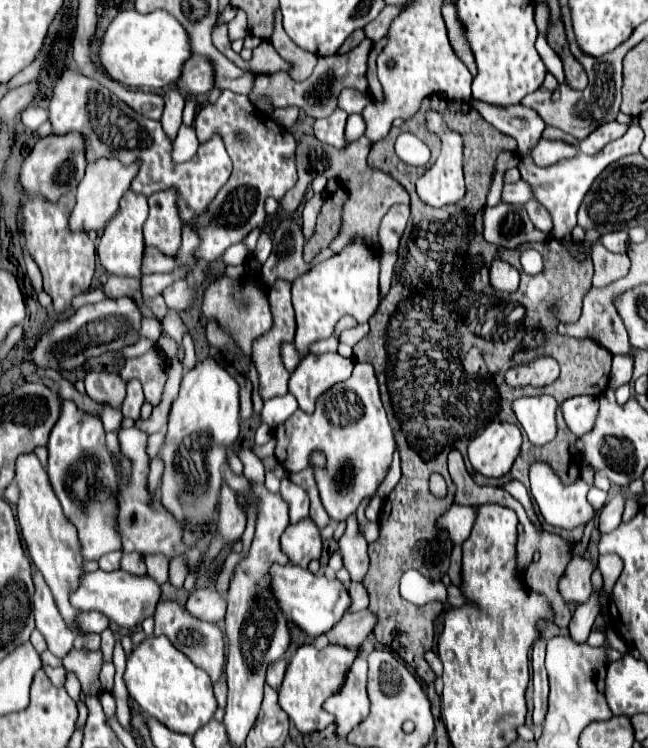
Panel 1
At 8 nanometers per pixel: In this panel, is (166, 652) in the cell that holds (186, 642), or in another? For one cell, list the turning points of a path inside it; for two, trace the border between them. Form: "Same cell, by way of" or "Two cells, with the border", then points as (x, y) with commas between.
Two cells, with the border (153, 636), (166, 636), (169, 642), (177, 650), (185, 654), (195, 666), (207, 672), (212, 678), (212, 683), (214, 683)

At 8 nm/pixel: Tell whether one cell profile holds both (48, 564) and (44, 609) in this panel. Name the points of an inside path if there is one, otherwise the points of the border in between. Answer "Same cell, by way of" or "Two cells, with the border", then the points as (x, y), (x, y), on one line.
Two cells, with the border (33, 567), (37, 567), (41, 571), (47, 586), (51, 589), (55, 604), (65, 621), (66, 627), (76, 635)

